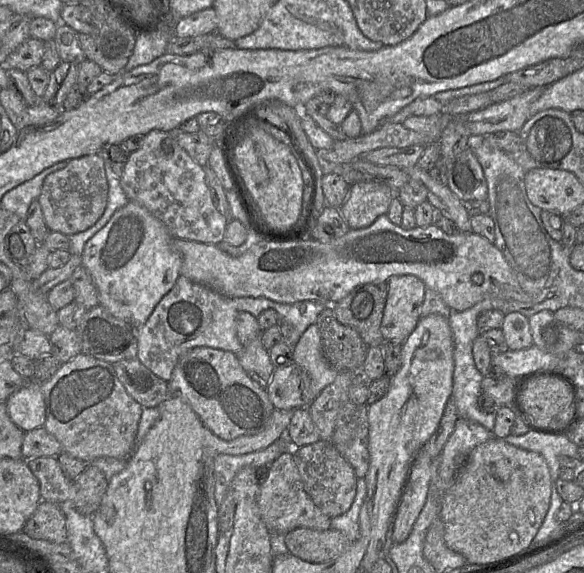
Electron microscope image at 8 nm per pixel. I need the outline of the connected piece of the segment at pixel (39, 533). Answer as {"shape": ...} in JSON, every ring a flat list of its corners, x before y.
{"shape":[[41,500,22,531,34,539,67,542,66,517,56,503]]}

